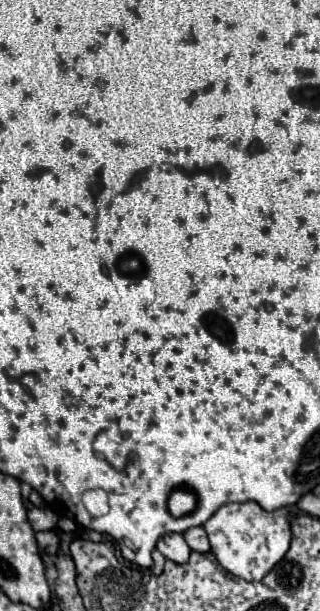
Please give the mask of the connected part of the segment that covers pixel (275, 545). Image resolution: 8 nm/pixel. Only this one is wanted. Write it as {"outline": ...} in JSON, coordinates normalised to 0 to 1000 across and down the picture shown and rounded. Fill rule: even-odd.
{"outline":[[[716,822],[716,825],[697,825],[634,858],[634,867],[653,877],[659,903],[672,907],[672,913],[709,936],[722,936],[772,953],[803,953],[903,900],[903,890],[909,890],[903,841],[909,841],[903,831],[872,831],[872,835],[834,838],[803,822],[759,822],[759,825]]]}

